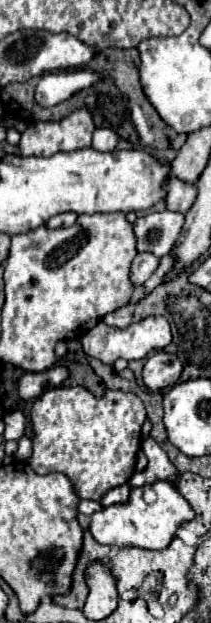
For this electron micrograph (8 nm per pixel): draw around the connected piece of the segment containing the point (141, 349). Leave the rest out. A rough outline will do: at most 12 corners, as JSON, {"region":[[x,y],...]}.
{"region":[[163,317],[127,329],[103,321],[83,337],[83,351],[105,365],[143,359],[171,341]]}

